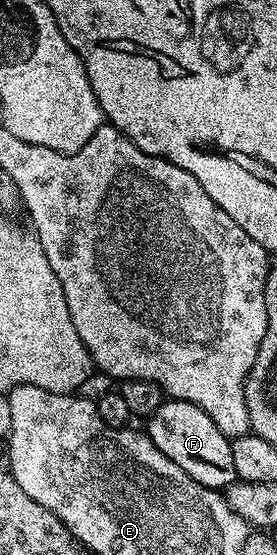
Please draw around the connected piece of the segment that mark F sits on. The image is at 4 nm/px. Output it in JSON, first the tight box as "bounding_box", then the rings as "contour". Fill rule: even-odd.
{"bounding_box":[147,399,237,490],"contour":[[[166,399],[165,403],[159,406],[159,410],[155,410],[155,414],[148,417],[147,424],[149,424],[147,434],[151,438],[151,442],[155,442],[155,446],[159,446],[159,450],[163,450],[163,454],[167,454],[167,458],[171,458],[171,462],[175,462],[175,466],[179,466],[179,470],[191,474],[191,478],[195,478],[195,482],[208,488],[225,490],[237,480],[235,461],[231,459],[233,445],[230,437],[225,436],[223,430],[219,430],[219,426],[215,426],[215,422],[211,422],[209,415],[203,410],[199,410],[199,406],[182,400]]]}

